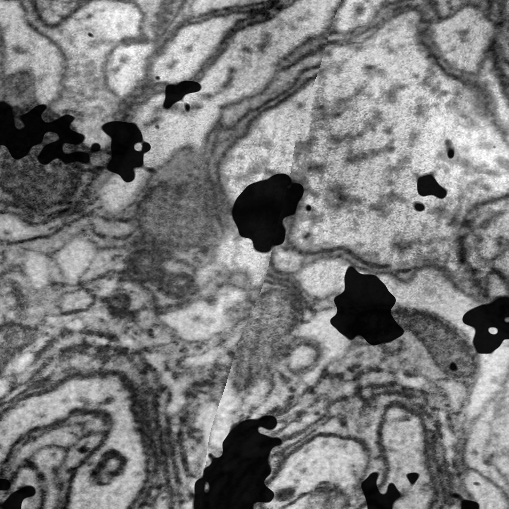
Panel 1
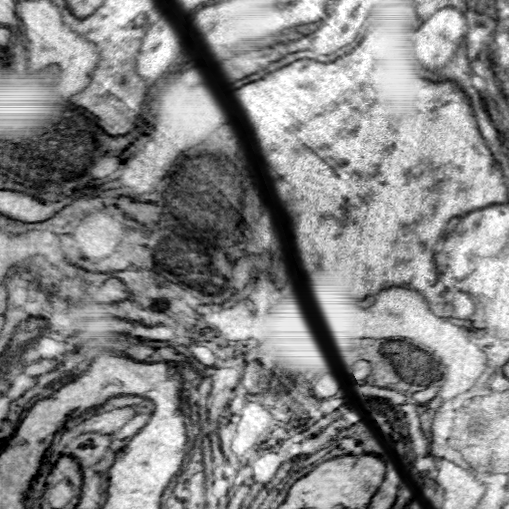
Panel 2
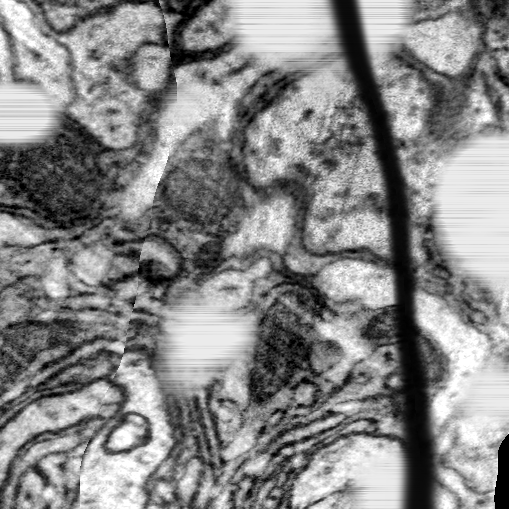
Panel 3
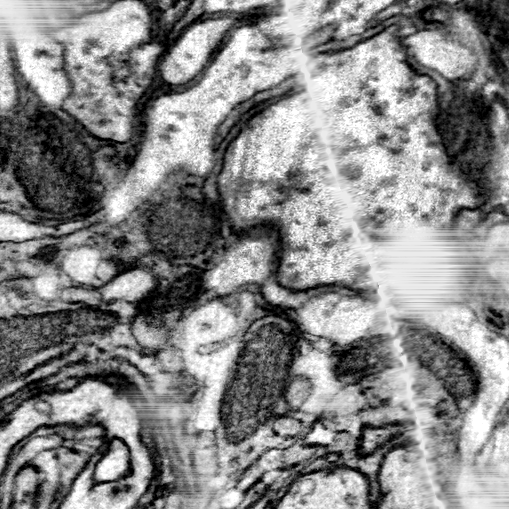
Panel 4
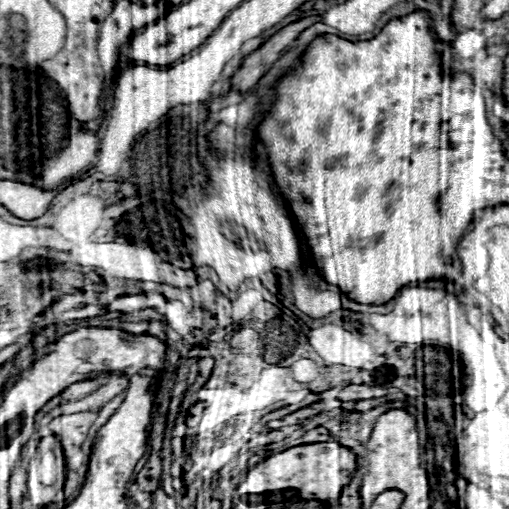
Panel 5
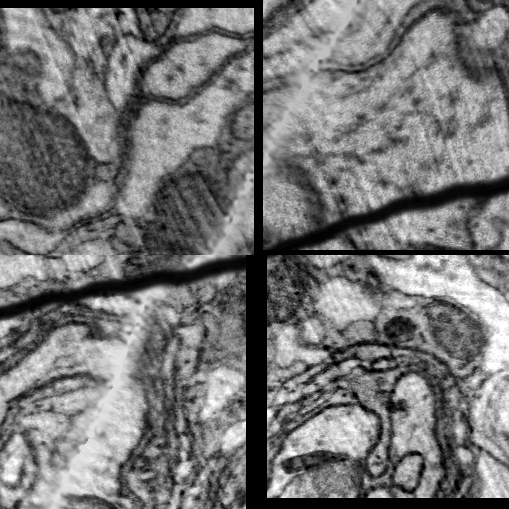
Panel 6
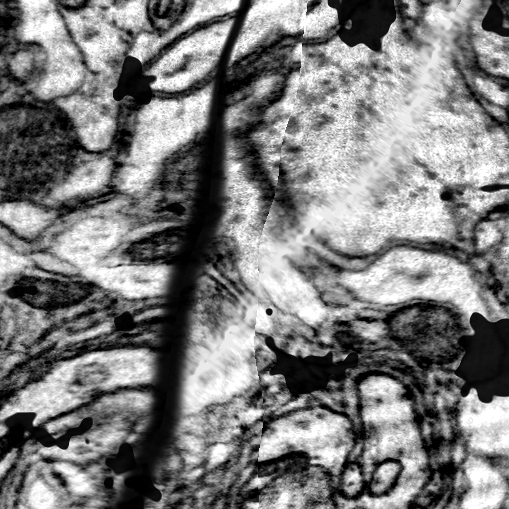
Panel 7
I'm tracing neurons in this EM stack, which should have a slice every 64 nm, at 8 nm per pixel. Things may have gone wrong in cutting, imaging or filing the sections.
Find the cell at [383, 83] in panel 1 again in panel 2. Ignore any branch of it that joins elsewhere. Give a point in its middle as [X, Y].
[364, 164]

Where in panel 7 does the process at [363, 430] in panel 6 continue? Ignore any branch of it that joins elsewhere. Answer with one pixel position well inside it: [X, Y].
[321, 436]

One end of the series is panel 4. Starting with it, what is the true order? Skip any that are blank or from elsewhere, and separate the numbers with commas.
4, 3, 1, 2, 6, 5, 7

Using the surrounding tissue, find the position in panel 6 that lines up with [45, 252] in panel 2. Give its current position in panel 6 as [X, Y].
[35, 278]

